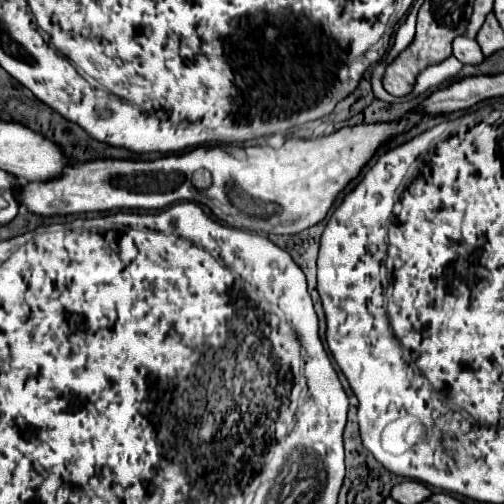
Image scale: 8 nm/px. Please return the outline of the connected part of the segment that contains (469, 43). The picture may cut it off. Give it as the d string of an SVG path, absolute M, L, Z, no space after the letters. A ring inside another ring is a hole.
M459 36L453 42L453 54L463 62L463 64L481 64L483 62L483 52L477 44L477 40L471 40L467 36Z

